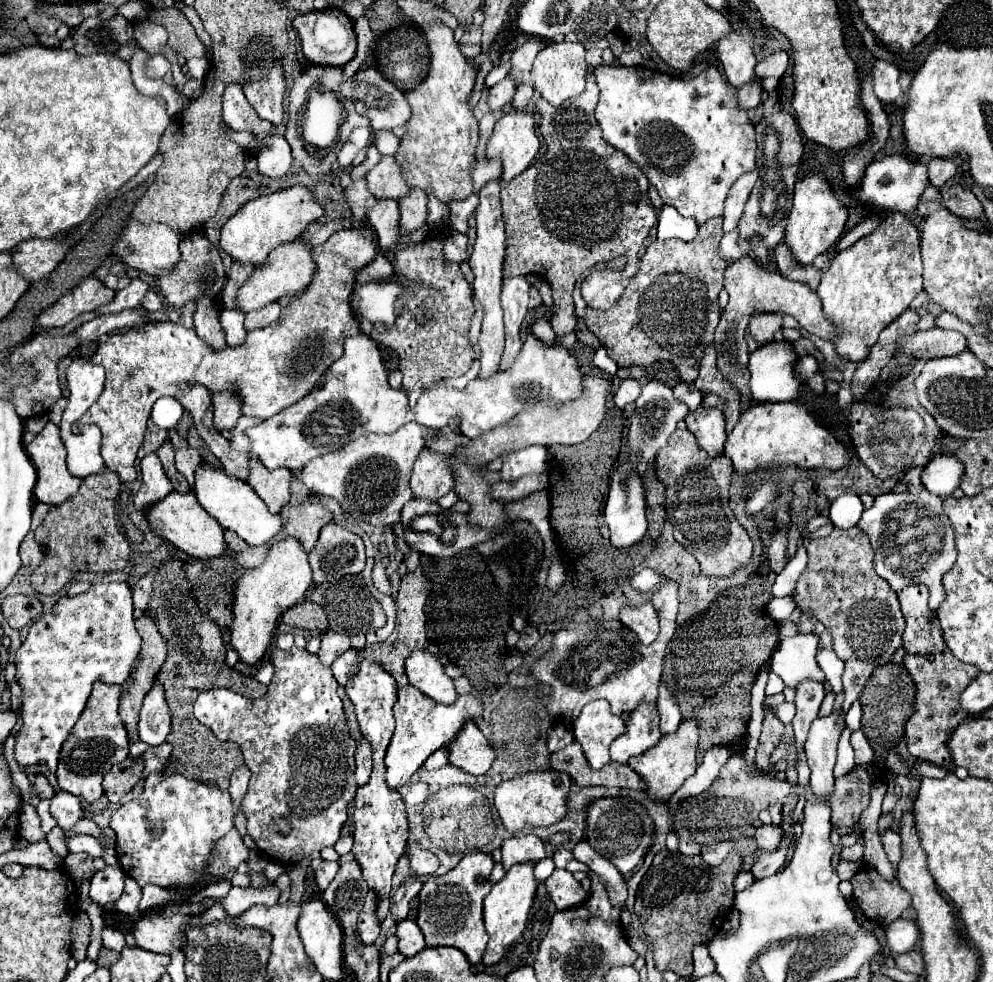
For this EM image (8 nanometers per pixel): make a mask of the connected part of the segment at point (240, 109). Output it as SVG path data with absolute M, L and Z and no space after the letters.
M231 84L225 90L225 114L223 120L227 122L229 128L233 130L243 130L251 132L257 138L265 138L275 132L275 126L263 118L257 116L253 106L247 102L243 90L239 84Z

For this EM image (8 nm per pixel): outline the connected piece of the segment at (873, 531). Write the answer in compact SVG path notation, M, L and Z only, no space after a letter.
M921 490L919 494L911 492L889 492L875 498L873 506L863 510L857 526L869 536L875 558L873 570L881 576L895 592L903 590L909 584L915 584L915 572L919 572L917 582L925 584L931 592L929 608L937 610L943 602L941 576L949 572L957 560L955 532L949 518L943 512L943 500L939 496Z

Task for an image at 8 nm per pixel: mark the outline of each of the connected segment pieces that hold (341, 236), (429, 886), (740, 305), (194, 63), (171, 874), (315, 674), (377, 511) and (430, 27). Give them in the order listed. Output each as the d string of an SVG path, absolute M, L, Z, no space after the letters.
M355 228L335 232L311 252L317 272L307 290L289 300L279 320L247 332L245 342L235 348L225 346L215 352L193 328L173 322L149 322L139 330L111 334L105 342L99 342L91 364L105 368L107 382L99 400L79 422L97 424L101 428L101 456L105 464L119 474L121 482L133 482L137 476L135 458L143 442L151 406L157 398L177 396L189 386L201 384L209 392L231 390L243 402L241 412L245 416L259 416L261 420L279 414L283 408L307 396L327 368L343 356L343 340L359 334L359 322L355 320L349 300L357 272L369 264L375 254L377 248L371 236Z
M473 852L463 856L459 864L443 876L431 876L419 892L417 926L425 936L427 946L453 946L459 948L471 964L483 958L489 934L483 926L483 900L491 890L491 870L495 862L489 854Z
M743 254L739 260L735 260L727 266L723 286L729 292L729 302L721 314L713 344L719 352L719 356L717 356L719 370L741 392L741 410L747 410L751 406L751 394L747 392L749 350L747 350L747 342L745 342L745 330L749 326L753 312L779 312L779 314L785 312L785 314L793 316L801 324L801 328L805 328L813 336L819 336L823 340L831 340L831 338L839 336L839 328L823 314L821 300L819 300L817 292L813 292L807 284L799 284L799 282L793 282L777 272L769 272L769 270L759 268L749 254Z
M193 58L187 66L189 66L189 76L191 78L203 78L207 68L209 68L209 62L205 58Z
M157 772L145 780L145 790L139 800L119 806L119 810L111 816L111 828L117 834L117 858L125 874L141 886L189 886L207 874L209 854L215 842L233 828L233 818L235 804L227 790L205 786L197 780L187 780L181 774L163 776L163 772Z
M293 646L291 650L275 648L271 652L271 662L277 668L263 698L249 700L235 696L233 690L217 688L201 692L195 702L195 718L213 728L219 740L235 742L251 770L249 790L243 796L241 812L247 818L247 834L255 840L257 848L265 852L271 860L279 864L295 864L305 856L319 852L327 846L335 846L341 828L347 820L349 800L355 796L355 740L347 726L347 716L343 712L341 698L337 696L337 680L331 668L321 664L321 660L307 650Z
M407 422L387 436L361 436L359 440L343 446L339 452L311 460L311 464L301 470L299 478L313 494L335 498L343 510L359 520L379 528L397 524L403 504L413 498L409 478L413 462L423 448L425 434L433 434L433 430L419 426L417 422Z
M431 22L421 24L421 30L431 52L429 74L419 86L405 92L411 104L411 118L405 124L407 132L401 138L395 156L405 168L407 182L413 188L433 190L435 196L439 196L443 202L463 200L473 192L471 170L479 136L479 124L467 106L467 100L481 70L471 66L459 52L451 28L441 22Z

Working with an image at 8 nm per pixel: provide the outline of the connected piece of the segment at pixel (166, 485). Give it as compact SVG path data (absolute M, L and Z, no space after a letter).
M147 454L141 460L141 488L135 496L135 508L143 514L149 504L165 498L173 490L157 454Z

